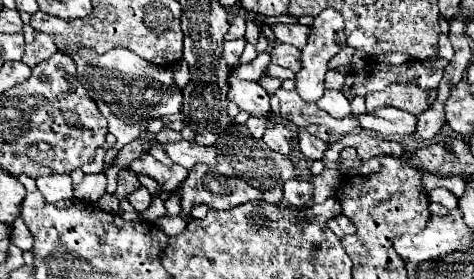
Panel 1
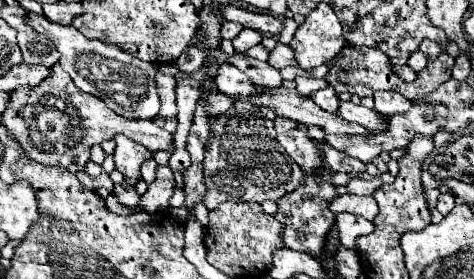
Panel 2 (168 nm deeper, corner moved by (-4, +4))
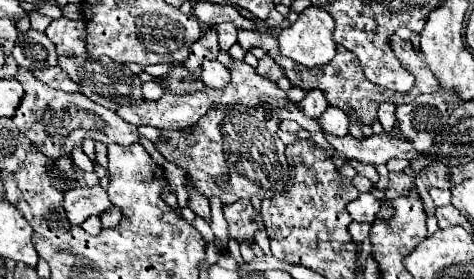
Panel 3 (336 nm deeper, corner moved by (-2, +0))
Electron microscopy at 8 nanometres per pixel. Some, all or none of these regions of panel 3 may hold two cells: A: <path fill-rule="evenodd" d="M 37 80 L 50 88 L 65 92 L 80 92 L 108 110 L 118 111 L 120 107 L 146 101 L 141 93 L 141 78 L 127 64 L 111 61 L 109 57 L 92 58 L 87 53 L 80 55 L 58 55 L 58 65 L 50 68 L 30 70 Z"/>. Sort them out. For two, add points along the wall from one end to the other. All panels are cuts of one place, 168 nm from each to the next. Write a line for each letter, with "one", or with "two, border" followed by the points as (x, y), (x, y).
A: two, border (57, 65), (77, 84), (80, 90)

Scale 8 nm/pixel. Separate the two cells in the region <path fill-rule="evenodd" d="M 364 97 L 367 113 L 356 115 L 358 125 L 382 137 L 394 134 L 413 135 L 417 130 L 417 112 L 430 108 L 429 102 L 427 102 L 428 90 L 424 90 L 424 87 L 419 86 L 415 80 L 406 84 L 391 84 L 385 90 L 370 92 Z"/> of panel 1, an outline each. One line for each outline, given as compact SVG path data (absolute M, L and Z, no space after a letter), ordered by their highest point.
M415 80L406 84L391 84L387 89L366 94L367 113L375 112L384 106L395 107L410 112L422 112L429 107L428 90L419 86Z
M384 106L372 113L356 115L358 125L382 137L413 135L417 130L417 112Z

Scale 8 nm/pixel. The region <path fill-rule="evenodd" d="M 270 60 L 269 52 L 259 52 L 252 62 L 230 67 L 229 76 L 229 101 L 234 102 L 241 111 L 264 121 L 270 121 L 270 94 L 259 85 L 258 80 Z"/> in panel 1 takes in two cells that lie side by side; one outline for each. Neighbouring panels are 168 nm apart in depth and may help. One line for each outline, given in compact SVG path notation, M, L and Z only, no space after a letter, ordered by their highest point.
M259 52L252 62L230 67L230 75L236 76L241 80L258 82L263 70L266 70L267 66L269 66L270 60L269 52Z
M230 75L229 84L228 98L230 102L234 102L241 111L244 110L251 116L270 121L270 94L258 82L241 80Z

